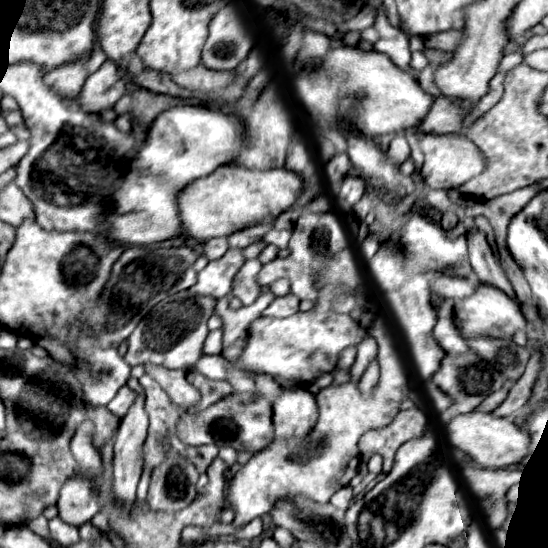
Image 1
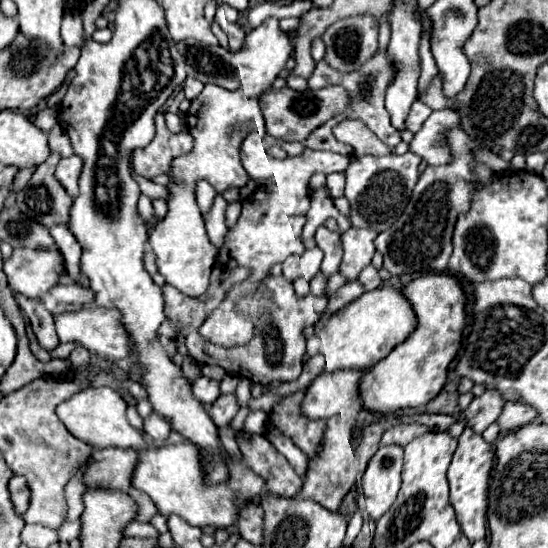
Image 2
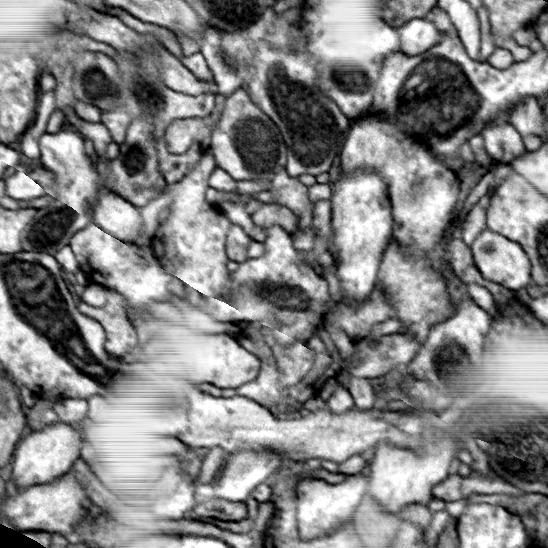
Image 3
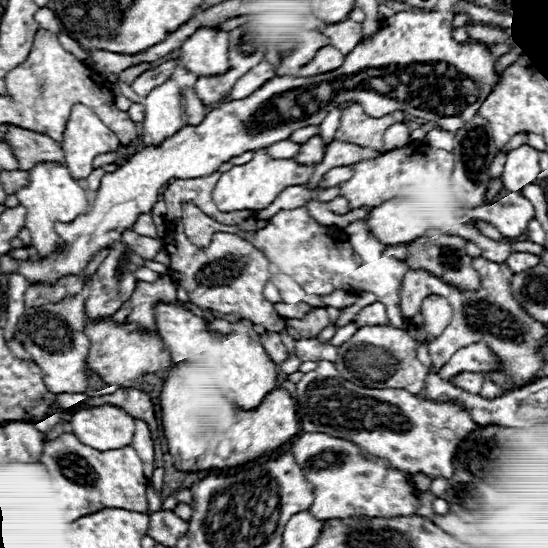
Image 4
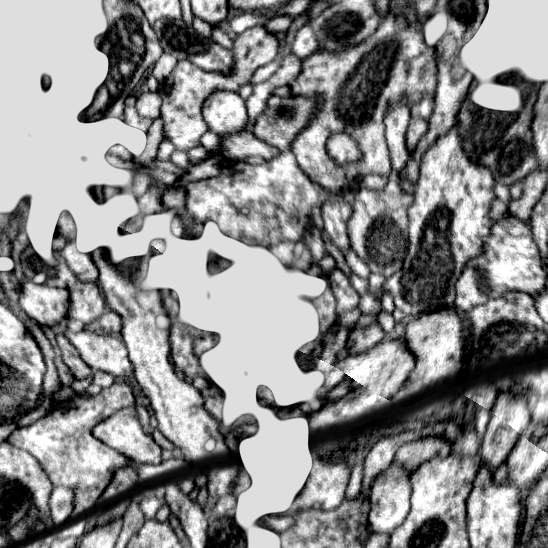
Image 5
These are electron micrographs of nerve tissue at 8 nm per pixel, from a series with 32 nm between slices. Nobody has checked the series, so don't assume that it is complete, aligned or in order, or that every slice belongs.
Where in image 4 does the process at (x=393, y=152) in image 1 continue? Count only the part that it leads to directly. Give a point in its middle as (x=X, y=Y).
(x=93, y=181)

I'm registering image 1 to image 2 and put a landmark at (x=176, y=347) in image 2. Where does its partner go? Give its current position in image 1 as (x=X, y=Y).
(x=367, y=230)

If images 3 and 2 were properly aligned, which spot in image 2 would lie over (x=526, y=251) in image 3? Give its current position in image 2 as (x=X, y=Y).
(x=397, y=495)

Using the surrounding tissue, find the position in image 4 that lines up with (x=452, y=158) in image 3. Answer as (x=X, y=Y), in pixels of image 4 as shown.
(x=195, y=485)

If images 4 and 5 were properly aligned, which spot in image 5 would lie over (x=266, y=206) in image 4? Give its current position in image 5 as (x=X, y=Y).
(x=180, y=222)

